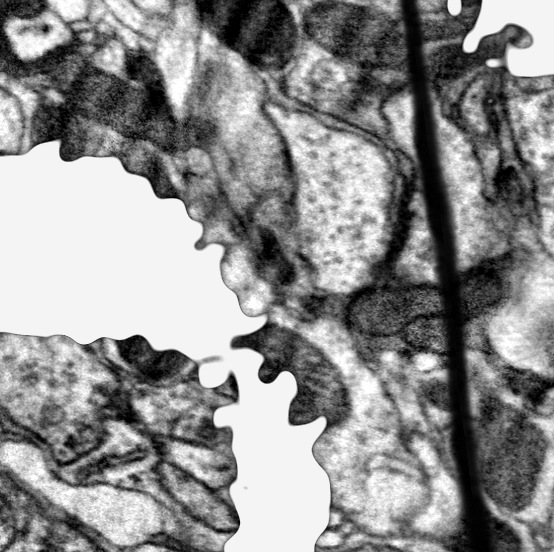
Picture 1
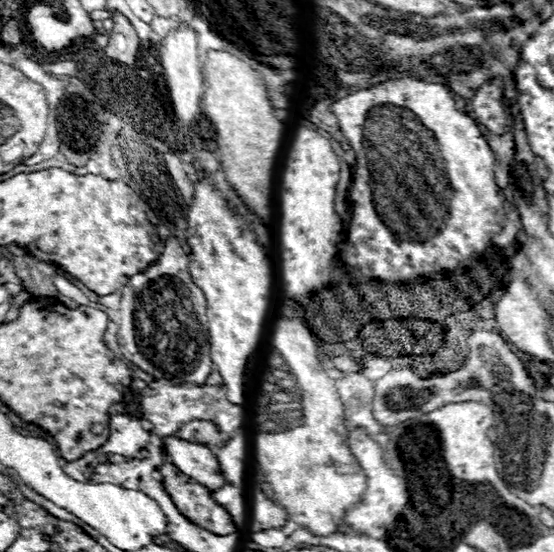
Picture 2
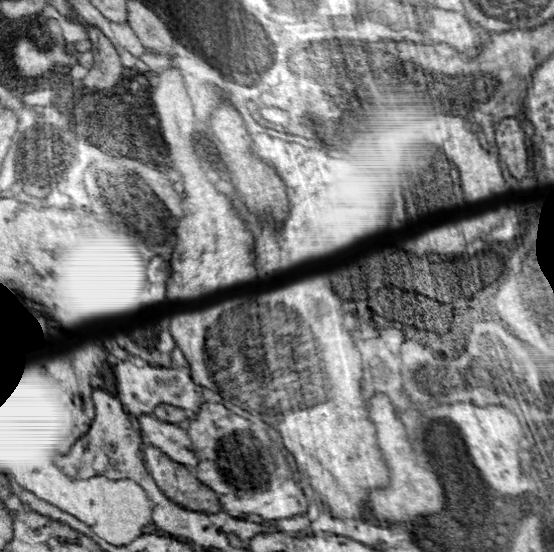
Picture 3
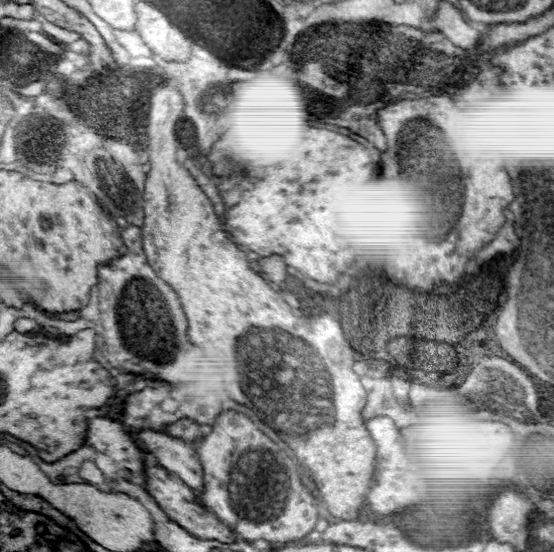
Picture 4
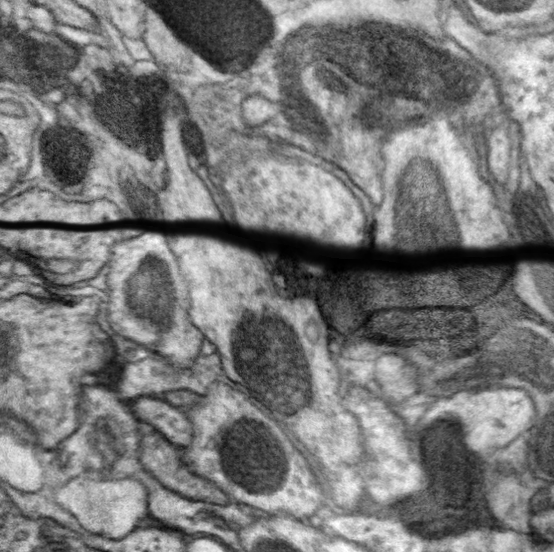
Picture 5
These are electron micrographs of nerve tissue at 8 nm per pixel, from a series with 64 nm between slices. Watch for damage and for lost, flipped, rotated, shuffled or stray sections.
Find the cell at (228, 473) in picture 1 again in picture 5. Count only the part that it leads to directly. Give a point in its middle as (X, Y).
(167, 421)

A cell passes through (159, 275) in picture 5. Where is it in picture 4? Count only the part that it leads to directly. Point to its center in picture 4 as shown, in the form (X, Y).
(140, 310)

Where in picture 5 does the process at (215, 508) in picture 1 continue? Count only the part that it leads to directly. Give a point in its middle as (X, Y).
(163, 461)

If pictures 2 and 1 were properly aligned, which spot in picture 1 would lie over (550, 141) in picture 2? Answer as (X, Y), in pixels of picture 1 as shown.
(538, 147)

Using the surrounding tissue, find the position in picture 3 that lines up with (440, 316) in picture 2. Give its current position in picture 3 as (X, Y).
(448, 298)

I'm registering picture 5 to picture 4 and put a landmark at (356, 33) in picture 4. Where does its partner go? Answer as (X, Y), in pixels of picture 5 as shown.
(353, 30)

